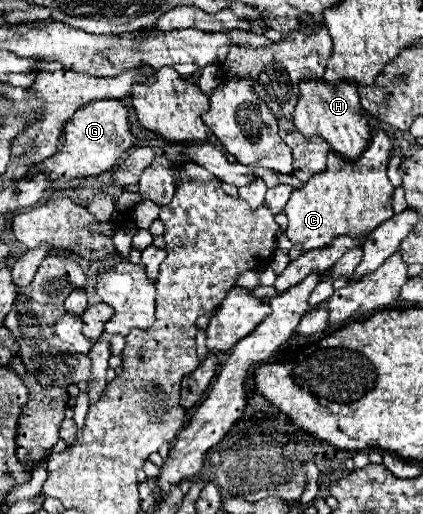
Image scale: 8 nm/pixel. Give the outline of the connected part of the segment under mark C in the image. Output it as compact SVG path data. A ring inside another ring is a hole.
M371 128L369 146L357 160L341 158L337 152L327 154L327 168L321 174L313 174L303 188L293 190L285 212L289 226L285 234L293 244L301 244L305 250L323 248L339 234L367 236L373 228L393 216L391 202L395 186L387 178L387 166L393 156L393 138L383 128Z

